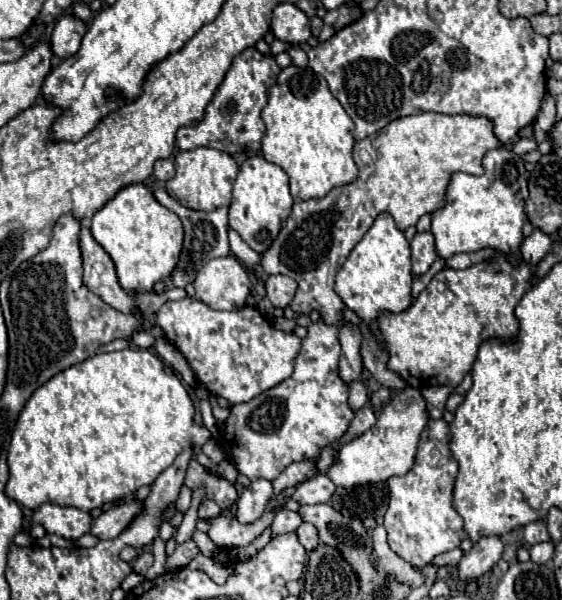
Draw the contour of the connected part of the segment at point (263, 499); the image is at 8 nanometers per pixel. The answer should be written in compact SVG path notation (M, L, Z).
M256 479L248 487L244 487L240 491L238 511L236 511L240 523L256 521L264 513L264 507L270 497L272 497L272 483L268 479Z

